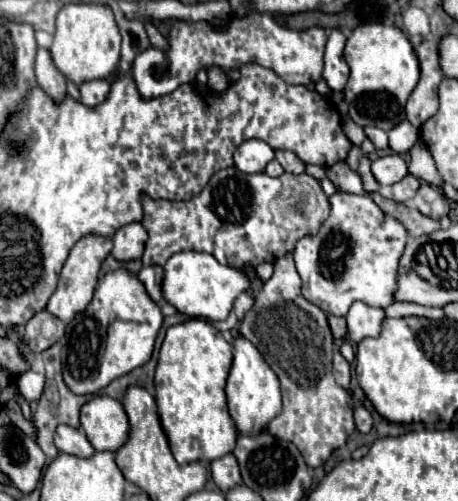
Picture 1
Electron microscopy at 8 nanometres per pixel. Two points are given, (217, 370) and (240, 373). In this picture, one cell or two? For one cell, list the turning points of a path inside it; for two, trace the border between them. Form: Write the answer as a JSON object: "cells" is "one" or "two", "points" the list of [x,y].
{"cells":"two","points":[[231,341],[233,363],[227,378],[225,392],[228,409],[234,423],[236,423],[236,429],[239,431],[239,434]]}

